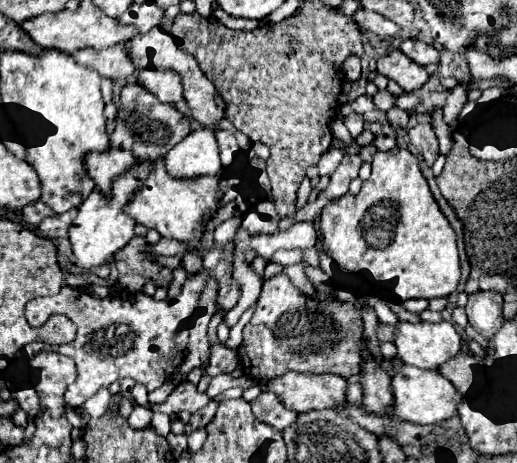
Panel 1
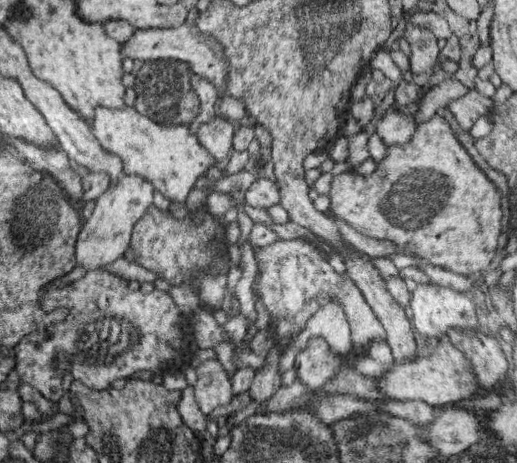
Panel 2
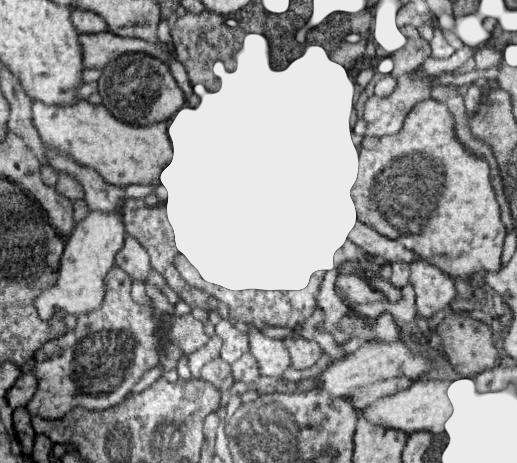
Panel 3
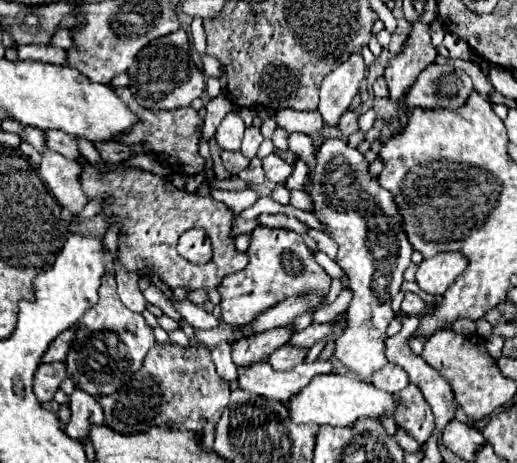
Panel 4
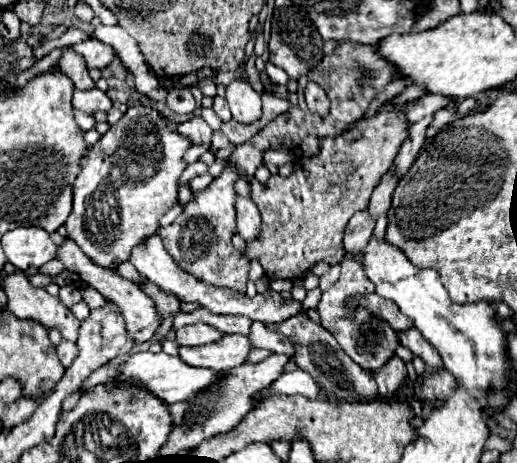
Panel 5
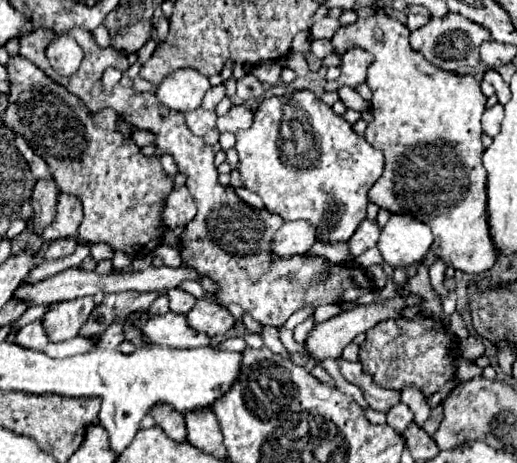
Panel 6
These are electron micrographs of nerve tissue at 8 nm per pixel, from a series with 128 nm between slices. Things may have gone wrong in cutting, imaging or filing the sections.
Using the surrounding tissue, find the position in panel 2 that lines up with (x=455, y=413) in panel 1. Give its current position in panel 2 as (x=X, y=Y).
(x=492, y=395)

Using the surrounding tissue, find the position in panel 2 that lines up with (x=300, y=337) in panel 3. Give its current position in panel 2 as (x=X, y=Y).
(x=301, y=335)

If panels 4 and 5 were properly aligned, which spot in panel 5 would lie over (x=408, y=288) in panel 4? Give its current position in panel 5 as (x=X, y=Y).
(x=67, y=265)

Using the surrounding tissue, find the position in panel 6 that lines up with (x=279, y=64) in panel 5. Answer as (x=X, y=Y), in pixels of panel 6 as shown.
(x=147, y=50)

